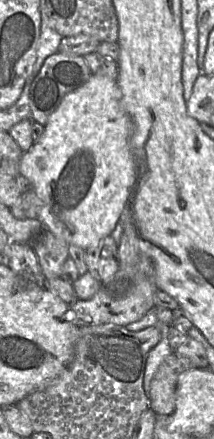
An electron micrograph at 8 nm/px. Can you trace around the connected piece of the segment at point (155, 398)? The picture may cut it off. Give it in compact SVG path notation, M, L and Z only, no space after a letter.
M174 352L160 364L149 391L149 408L156 415L171 415L175 411L178 376L192 368L195 367L189 359L178 357Z

